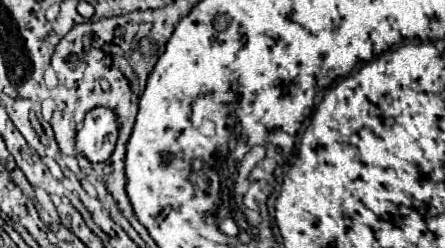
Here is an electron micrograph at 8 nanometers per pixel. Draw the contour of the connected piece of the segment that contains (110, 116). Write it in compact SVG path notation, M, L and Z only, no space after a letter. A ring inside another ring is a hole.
M96 106L86 114L76 134L76 150L90 162L104 162L114 152L118 130L118 116L110 108Z

